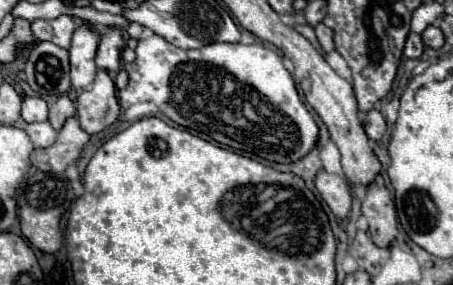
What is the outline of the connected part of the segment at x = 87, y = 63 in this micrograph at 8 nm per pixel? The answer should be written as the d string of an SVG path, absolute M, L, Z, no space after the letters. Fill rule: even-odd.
M81 25L77 27L69 55L71 55L71 85L75 89L85 89L93 83L97 65L95 65L95 53L97 53L99 35L89 27Z

